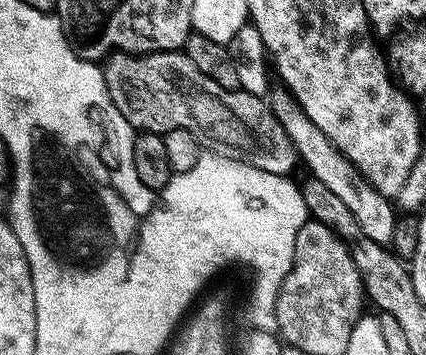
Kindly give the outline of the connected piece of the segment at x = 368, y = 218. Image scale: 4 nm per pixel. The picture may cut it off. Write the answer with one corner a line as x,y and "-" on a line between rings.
285,88
272,89
270,91
269,105
271,111
281,120
285,132
289,132
289,140
295,145
295,151
298,152
302,165
311,169
311,178
316,183
329,188
333,196
338,196
341,201
349,207
349,212
357,216
357,224
361,224
361,230
369,240
375,240
381,246
390,247
391,241
395,238
395,214
396,207
388,195
377,192
368,184
367,179
360,174
358,167
354,165
340,150
305,116
305,112
295,103
295,98

